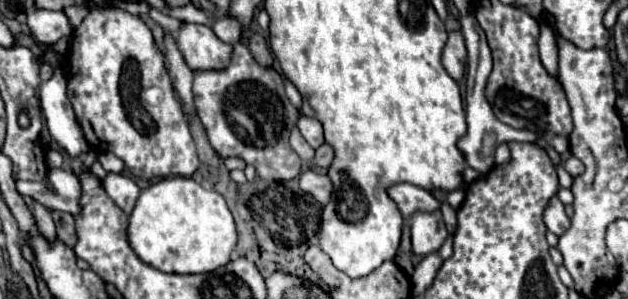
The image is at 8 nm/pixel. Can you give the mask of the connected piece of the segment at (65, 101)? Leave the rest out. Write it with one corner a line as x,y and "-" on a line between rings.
57,68
53,78
39,86
39,100
41,100
41,108
45,114
51,138
55,138
61,150
76,157
88,152
90,146
81,134
81,128
75,120
73,106
65,94
65,88
67,88
67,78
63,70

